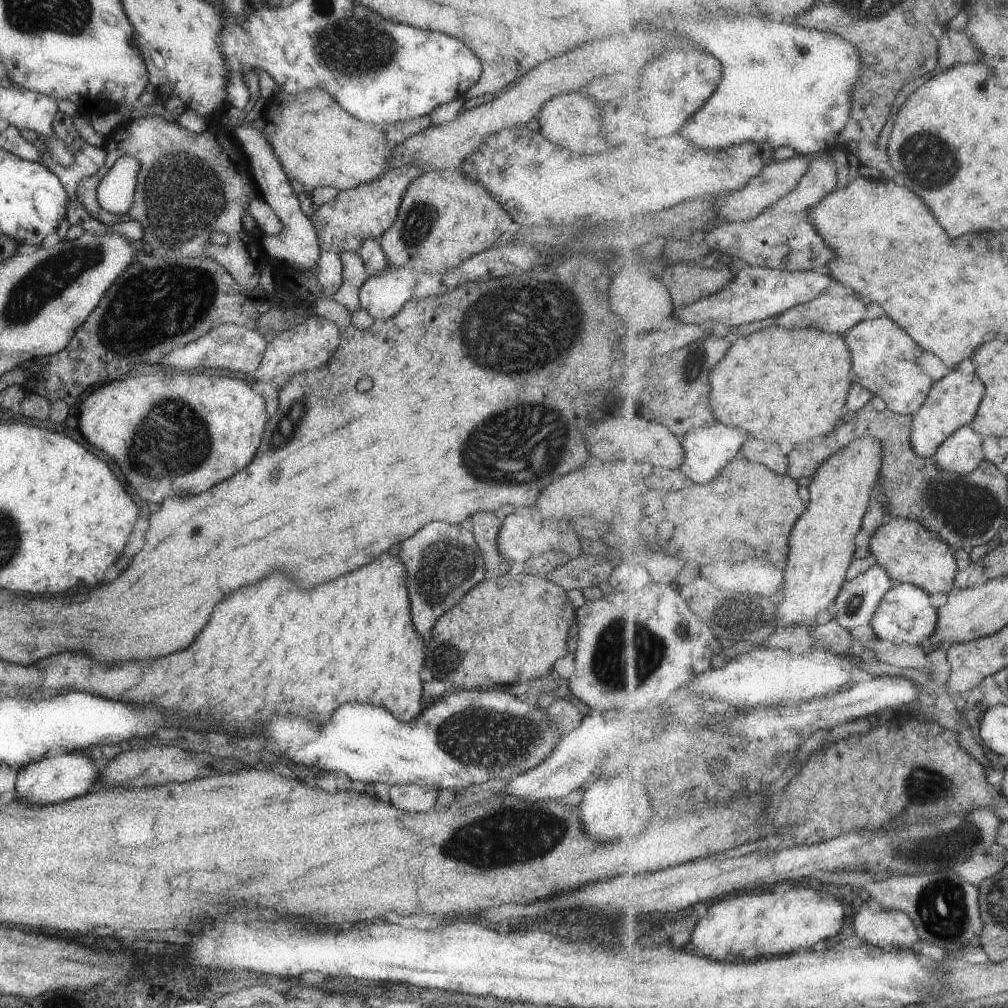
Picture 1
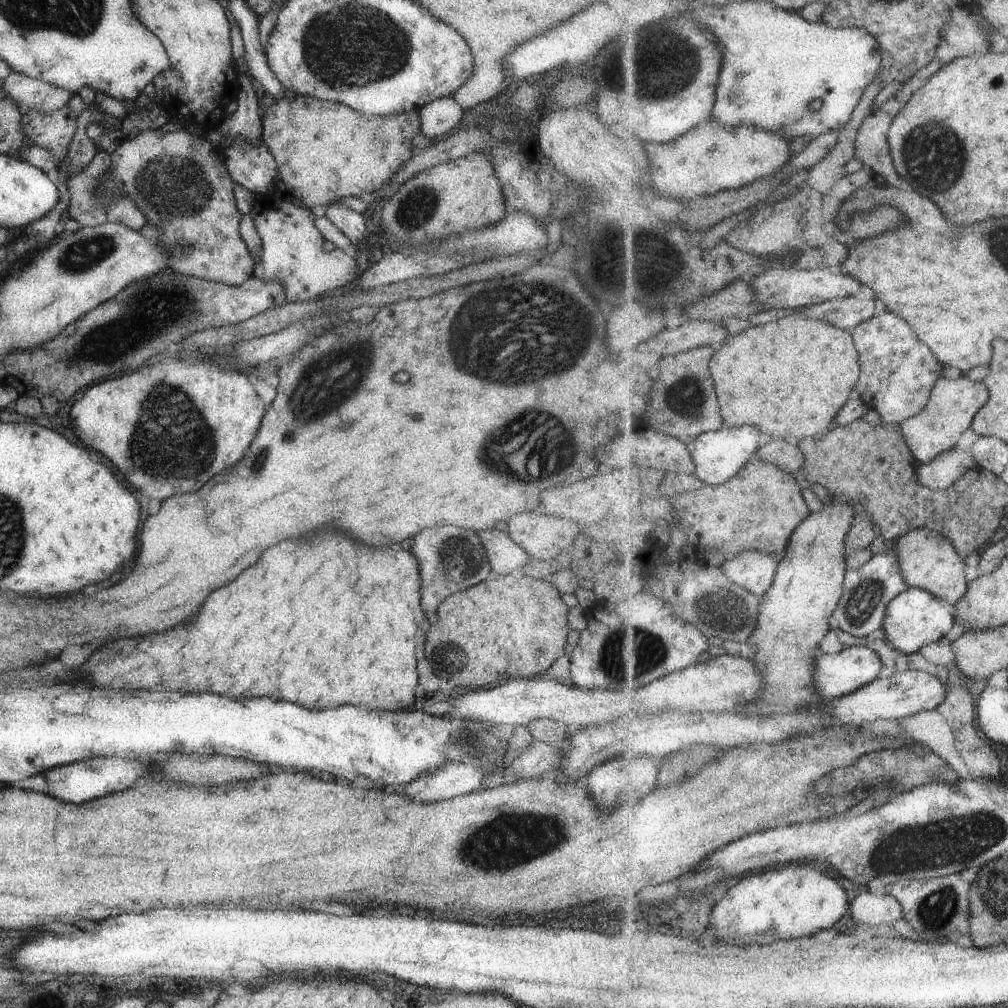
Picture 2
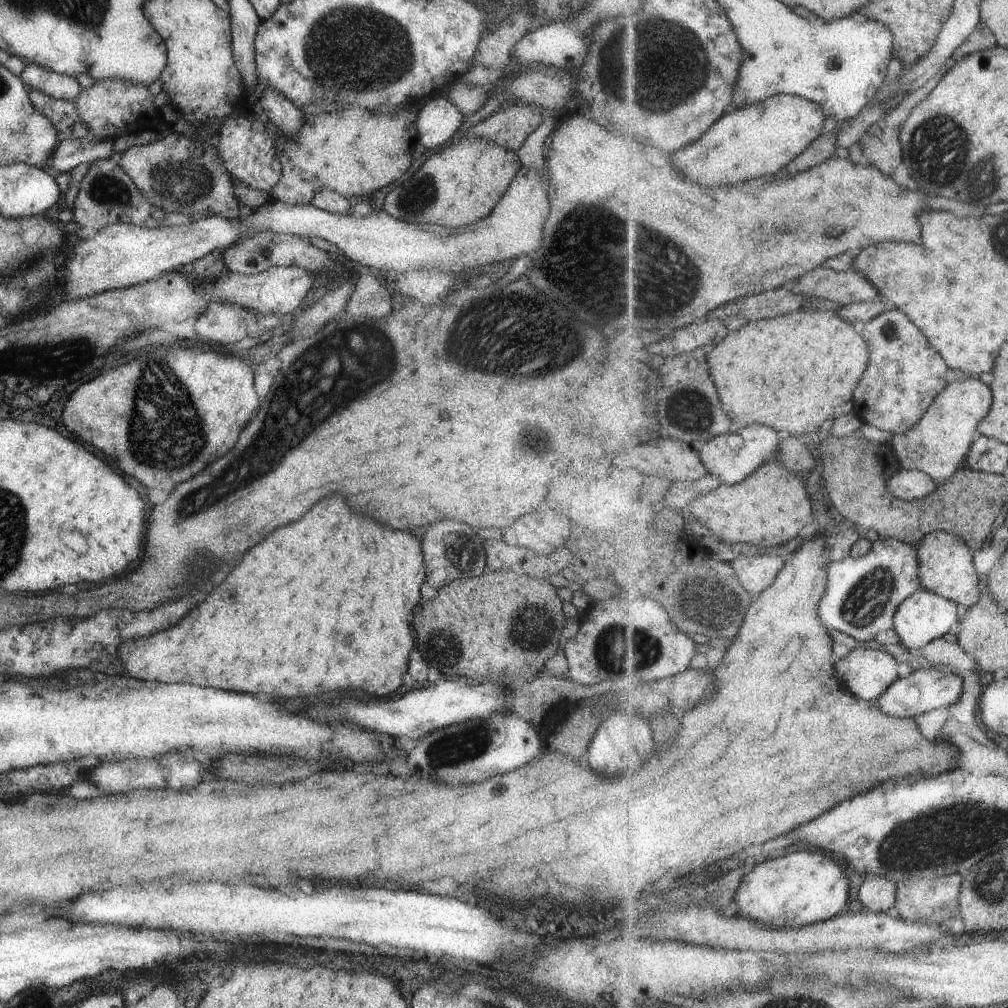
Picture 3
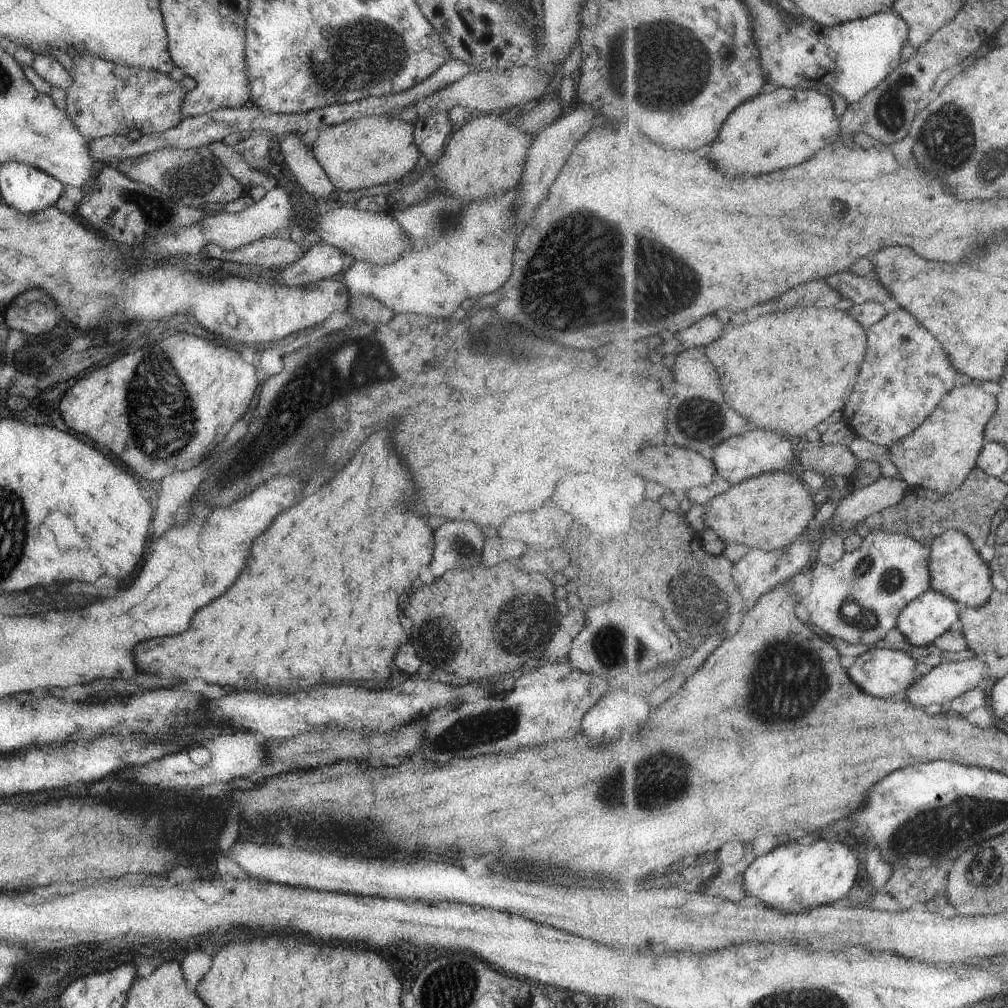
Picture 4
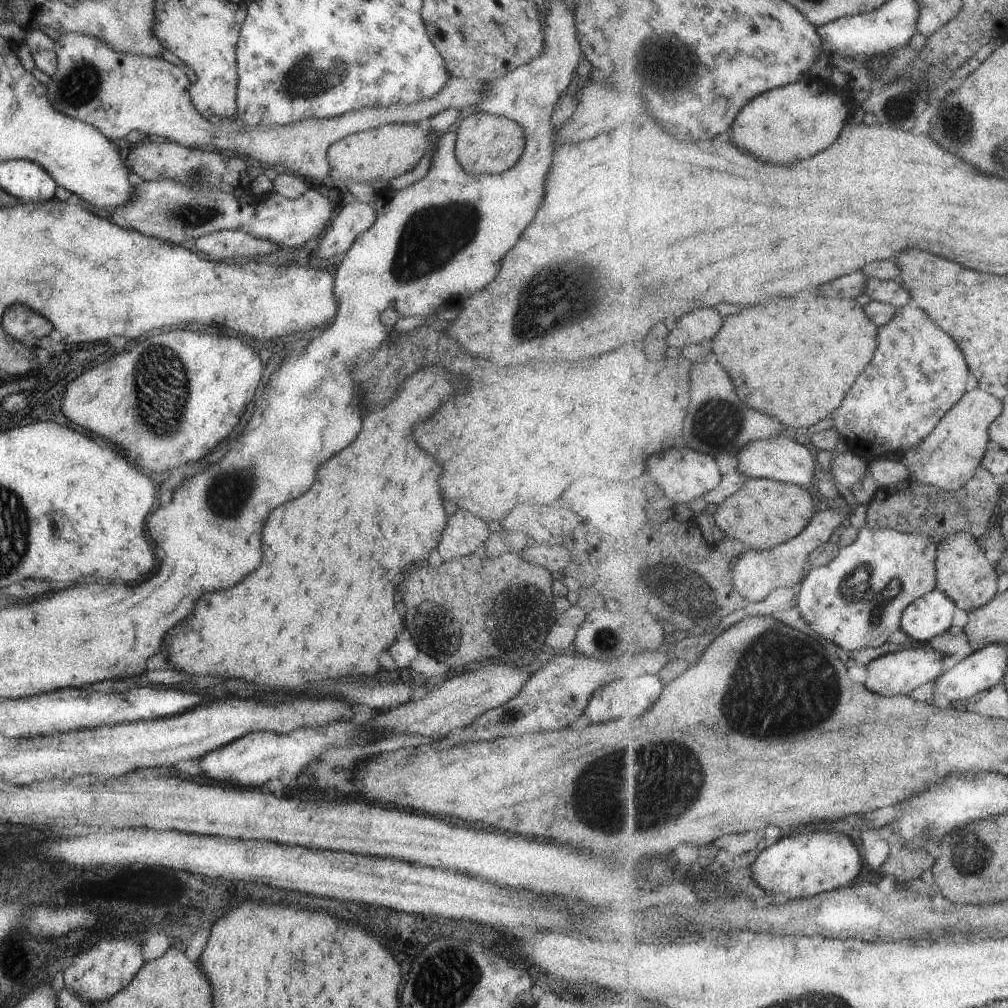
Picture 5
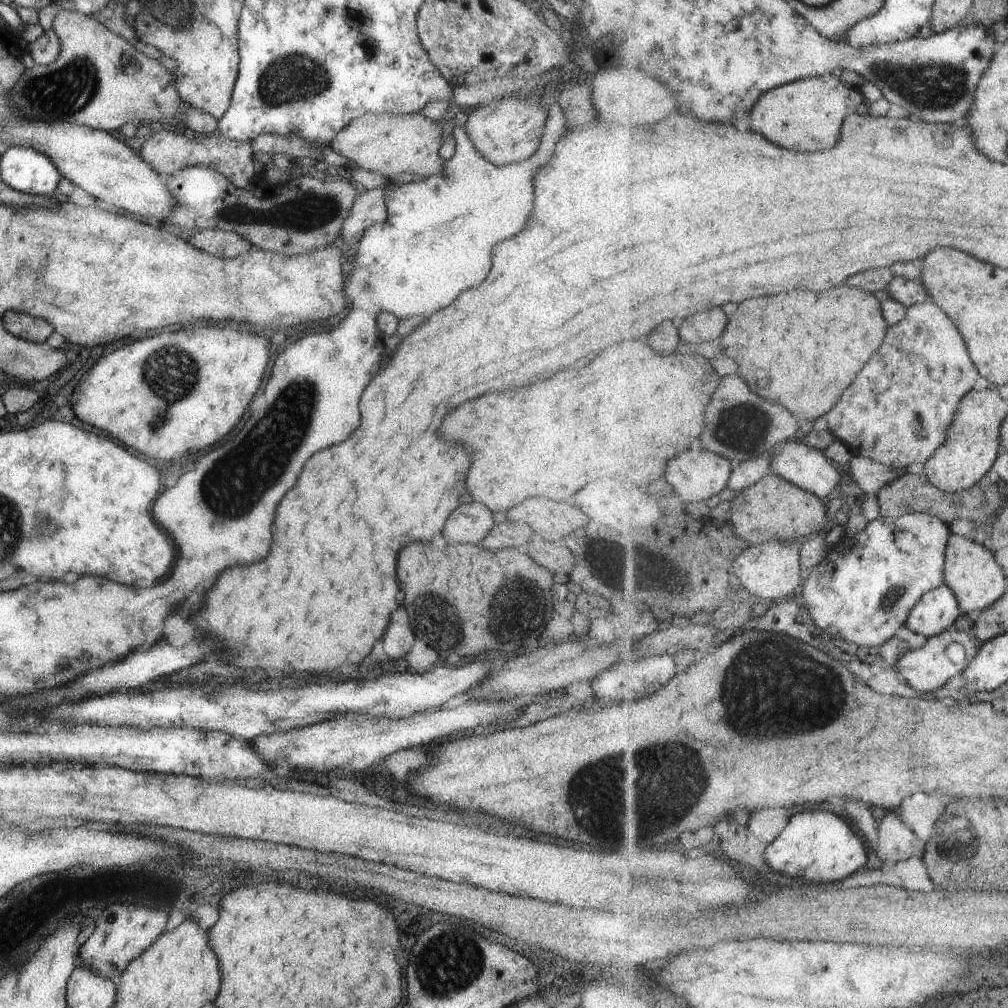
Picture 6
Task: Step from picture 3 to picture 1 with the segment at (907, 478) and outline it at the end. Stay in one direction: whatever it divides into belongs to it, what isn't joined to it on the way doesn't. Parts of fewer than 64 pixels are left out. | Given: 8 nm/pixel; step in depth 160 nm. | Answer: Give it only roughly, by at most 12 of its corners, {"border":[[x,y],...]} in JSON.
{"border":[[962,426],[938,448],[936,463],[969,474],[986,459],[984,436]]}

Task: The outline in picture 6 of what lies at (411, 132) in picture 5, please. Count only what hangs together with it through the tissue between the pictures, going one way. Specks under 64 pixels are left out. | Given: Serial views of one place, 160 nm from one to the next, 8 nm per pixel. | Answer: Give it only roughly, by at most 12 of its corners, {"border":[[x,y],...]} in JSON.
{"border":[[365,113],[329,141],[358,169],[392,180],[445,174],[441,124]]}

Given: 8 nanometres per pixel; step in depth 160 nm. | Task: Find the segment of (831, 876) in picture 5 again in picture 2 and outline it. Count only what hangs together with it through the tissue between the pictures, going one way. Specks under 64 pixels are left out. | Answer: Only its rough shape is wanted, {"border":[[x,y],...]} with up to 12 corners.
{"border":[[809,863],[731,883],[710,918],[726,945],[813,937],[850,909]]}

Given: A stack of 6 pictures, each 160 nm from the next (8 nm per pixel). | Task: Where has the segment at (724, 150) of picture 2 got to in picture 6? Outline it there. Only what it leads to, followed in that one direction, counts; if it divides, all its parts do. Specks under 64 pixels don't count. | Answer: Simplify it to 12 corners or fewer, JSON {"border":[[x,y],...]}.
{"border":[[831,73],[774,88],[750,126],[797,152],[837,146],[867,115],[859,88]]}

